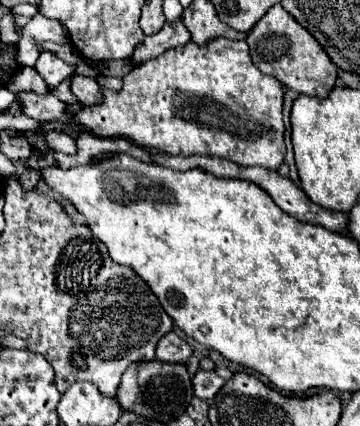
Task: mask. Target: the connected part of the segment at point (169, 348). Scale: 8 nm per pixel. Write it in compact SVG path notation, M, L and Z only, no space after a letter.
M168 332L156 346L156 358L162 362L186 362L192 356L192 348L174 332Z

